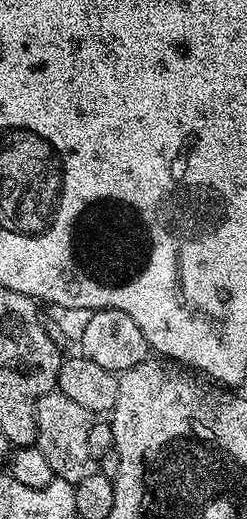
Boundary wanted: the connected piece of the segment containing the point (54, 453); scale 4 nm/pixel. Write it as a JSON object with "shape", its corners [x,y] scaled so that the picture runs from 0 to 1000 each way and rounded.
{"shape":[[[239,750],[186,757],[146,782],[154,842],[142,867],[162,867],[178,892],[215,909],[223,921],[263,923],[283,933],[312,933],[364,913],[360,836],[381,813],[377,794],[348,790],[316,773],[283,773]]]}

